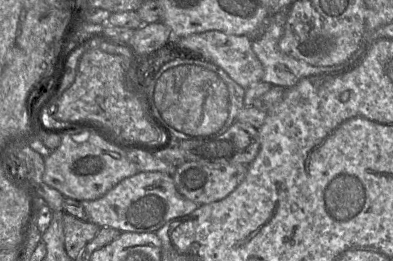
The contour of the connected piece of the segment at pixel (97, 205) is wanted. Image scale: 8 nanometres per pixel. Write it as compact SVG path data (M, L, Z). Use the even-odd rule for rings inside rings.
M138 172L120 181L96 200L80 201L88 221L99 227L111 227L121 232L156 232L167 222L192 213L198 204L183 197L175 187L173 177L163 172Z

